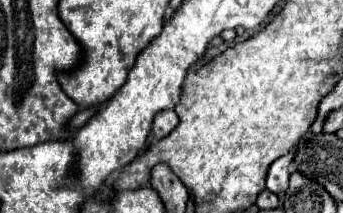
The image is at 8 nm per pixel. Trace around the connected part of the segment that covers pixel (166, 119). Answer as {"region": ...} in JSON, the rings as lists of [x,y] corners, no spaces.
{"region":[[[163,110],[153,120],[153,136],[157,140],[165,138],[177,124],[179,124],[179,116],[173,110]]]}

